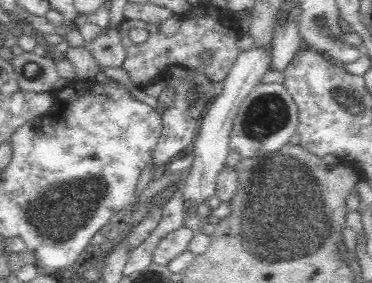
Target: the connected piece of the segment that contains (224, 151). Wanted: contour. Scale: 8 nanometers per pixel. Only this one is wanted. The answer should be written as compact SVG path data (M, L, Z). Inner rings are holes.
M265 44L260 46L254 45L251 49L240 52L224 80L222 93L210 99L209 105L201 117L193 151L195 155L194 163L183 176L181 192L179 194L183 201L185 221L191 217L191 213L198 211L198 207L202 206L203 203L207 204L209 199L216 195L217 177L222 169L227 166L225 159L228 154L228 139L234 115L244 97L260 83L265 72L269 70L272 52L270 48L265 46Z

